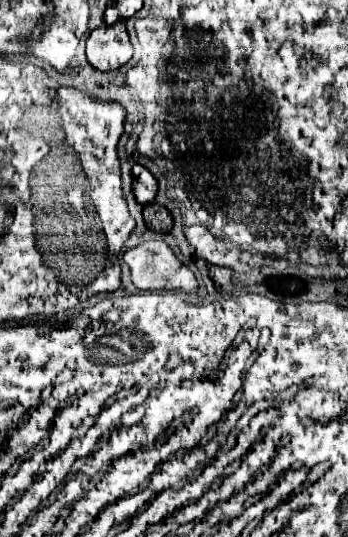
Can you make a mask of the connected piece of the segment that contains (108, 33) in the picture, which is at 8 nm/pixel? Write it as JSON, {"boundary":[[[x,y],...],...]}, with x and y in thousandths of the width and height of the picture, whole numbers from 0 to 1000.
{"boundary":[[[339,41],[264,56],[247,74],[247,108],[287,134],[316,134],[362,119],[379,108],[362,48]]]}

